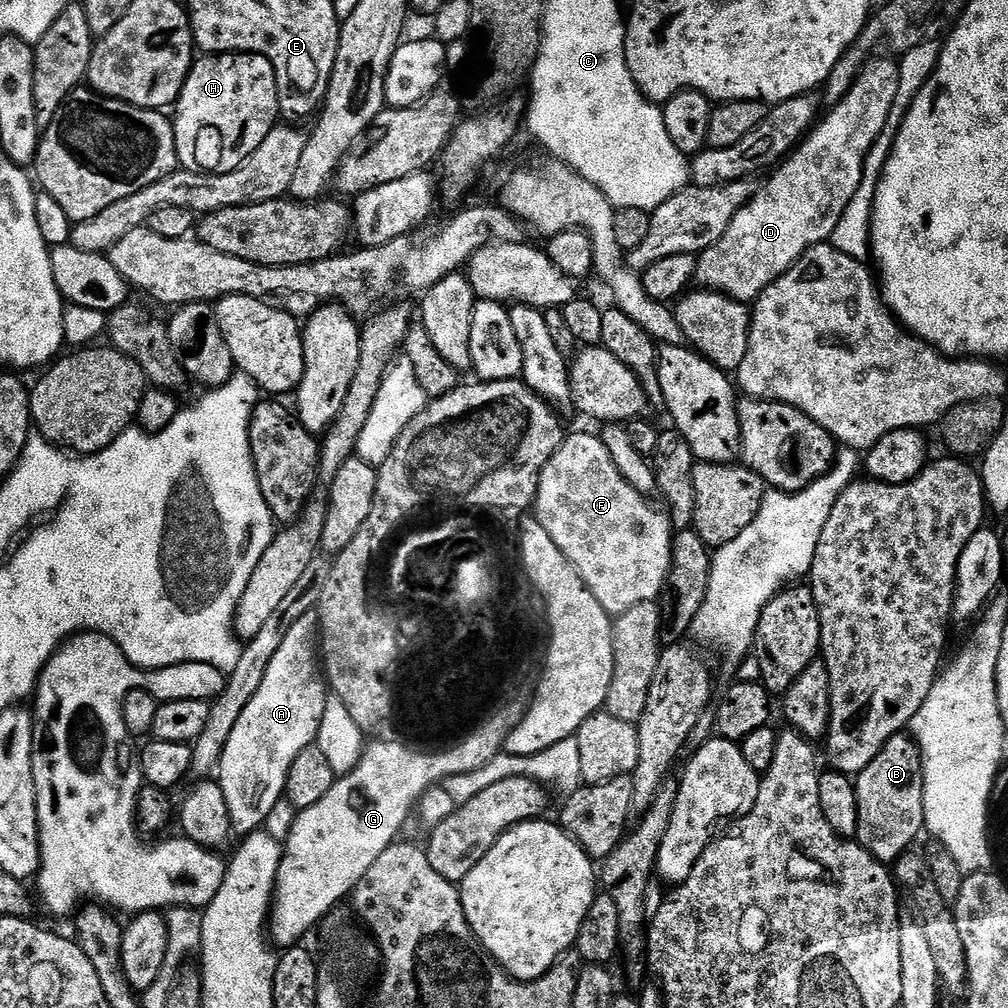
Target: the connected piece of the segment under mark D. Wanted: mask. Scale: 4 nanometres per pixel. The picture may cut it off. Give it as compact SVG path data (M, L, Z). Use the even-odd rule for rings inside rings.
M869 59L860 69L847 94L771 173L768 185L734 214L724 237L699 253L695 283L701 289L723 292L741 302L755 302L807 248L831 241L834 226L838 226L862 182L864 160L878 134L882 134L886 118L890 118L890 106L894 106L894 94L898 94L899 63L876 59Z

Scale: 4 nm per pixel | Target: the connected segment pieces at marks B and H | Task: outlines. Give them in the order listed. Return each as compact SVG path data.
M911 735L891 736L882 746L882 750L862 770L854 780L858 798L858 826L854 837L855 843L861 844L875 860L894 862L899 856L909 851L912 844L925 831L923 816L923 762L920 748Z
M253 52L201 55L193 63L192 69L188 71L188 77L180 91L180 99L174 105L175 112L176 116L174 115L172 129L176 135L176 159L179 167L185 172L199 172L201 174L226 174L227 172L233 172L242 162L246 162L246 158L250 158L250 154L254 154L254 150L258 150L258 146L262 146L266 134L270 134L270 130L277 127L278 117L280 116L280 91L276 85L276 71L274 70L274 66L270 66L270 62L265 56L259 56Z

